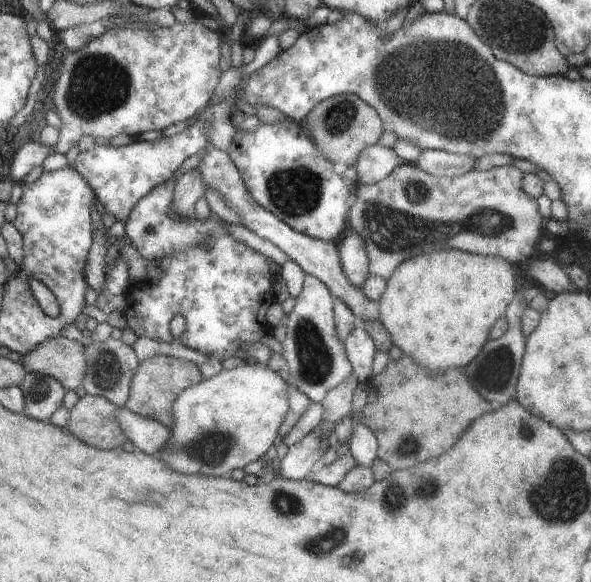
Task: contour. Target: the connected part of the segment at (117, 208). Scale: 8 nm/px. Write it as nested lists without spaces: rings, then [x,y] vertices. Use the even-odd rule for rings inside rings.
[[[192,120],[181,132],[160,137],[154,141],[139,141],[114,148],[108,144],[91,146],[89,150],[78,152],[73,169],[83,175],[93,194],[104,208],[105,214],[113,220],[125,222],[138,200],[158,184],[164,183],[179,169],[181,162],[208,144],[206,126]]]

